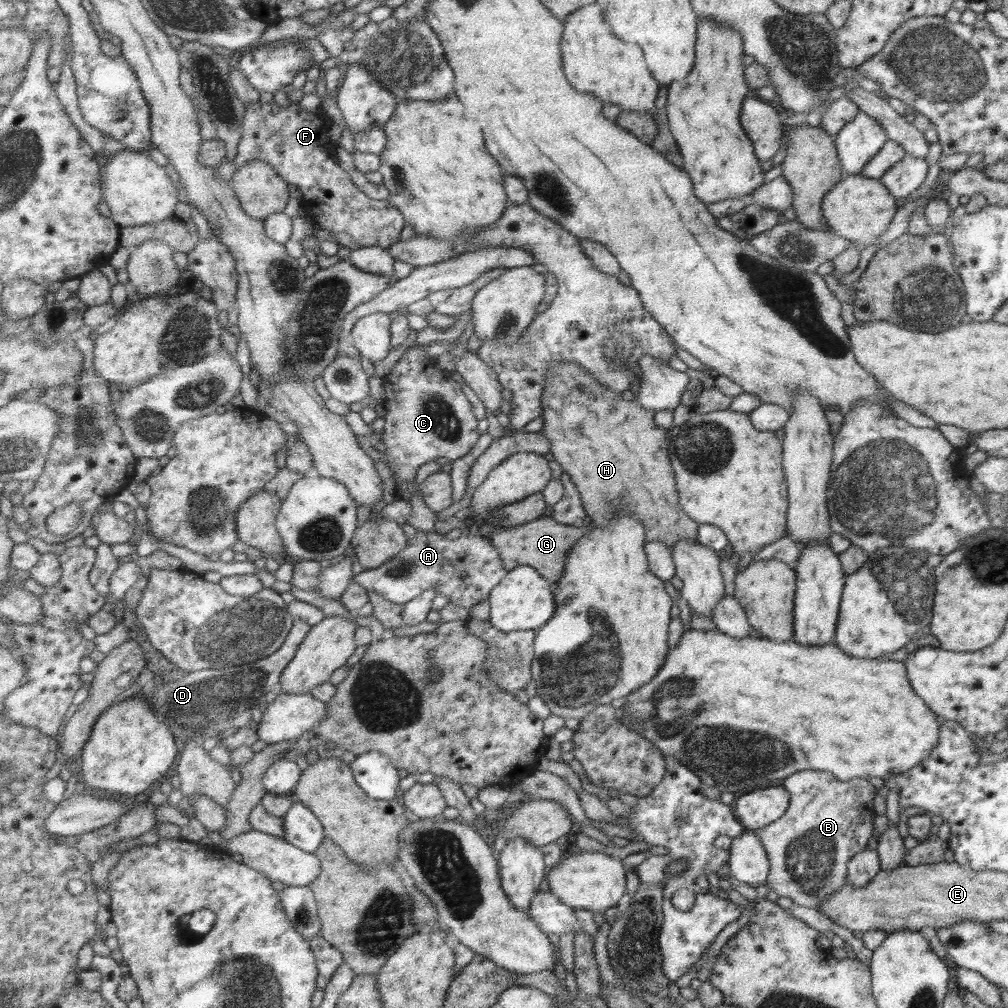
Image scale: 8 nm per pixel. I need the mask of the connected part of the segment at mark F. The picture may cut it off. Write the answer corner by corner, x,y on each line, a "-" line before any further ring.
256,100
253,104
246,105
243,135
235,162
237,166
243,166
251,160
267,162
279,176
289,184
298,187
303,199
313,203
316,222
323,228
327,228
337,238
338,243
349,248
351,252
377,245
389,249
392,244
399,242
401,232
406,225
406,216
399,208
395,208
389,199
371,198
354,183
340,163
341,160
336,153
338,146
329,140
329,130
333,124
334,121
329,116
318,111
314,113
303,111
297,103
283,107
274,103
273,100
270,103

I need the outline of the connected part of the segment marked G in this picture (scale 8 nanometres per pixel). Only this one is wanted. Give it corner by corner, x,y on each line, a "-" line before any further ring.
553,516
539,517
530,523
509,528
491,530
488,534
490,541
499,551
503,566
507,570
513,570
521,565
535,568
552,584
555,584
562,576
566,567
566,556
571,547
585,535
591,532
594,525
578,527
560,523

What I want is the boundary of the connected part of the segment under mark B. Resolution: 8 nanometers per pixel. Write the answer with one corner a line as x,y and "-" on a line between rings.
819,770
792,772
780,785
789,795
784,813
771,824
751,830
768,858
765,885
777,896
818,910
826,896
848,883
848,858
866,849
867,840
873,836
873,797
877,789
862,778
840,781

